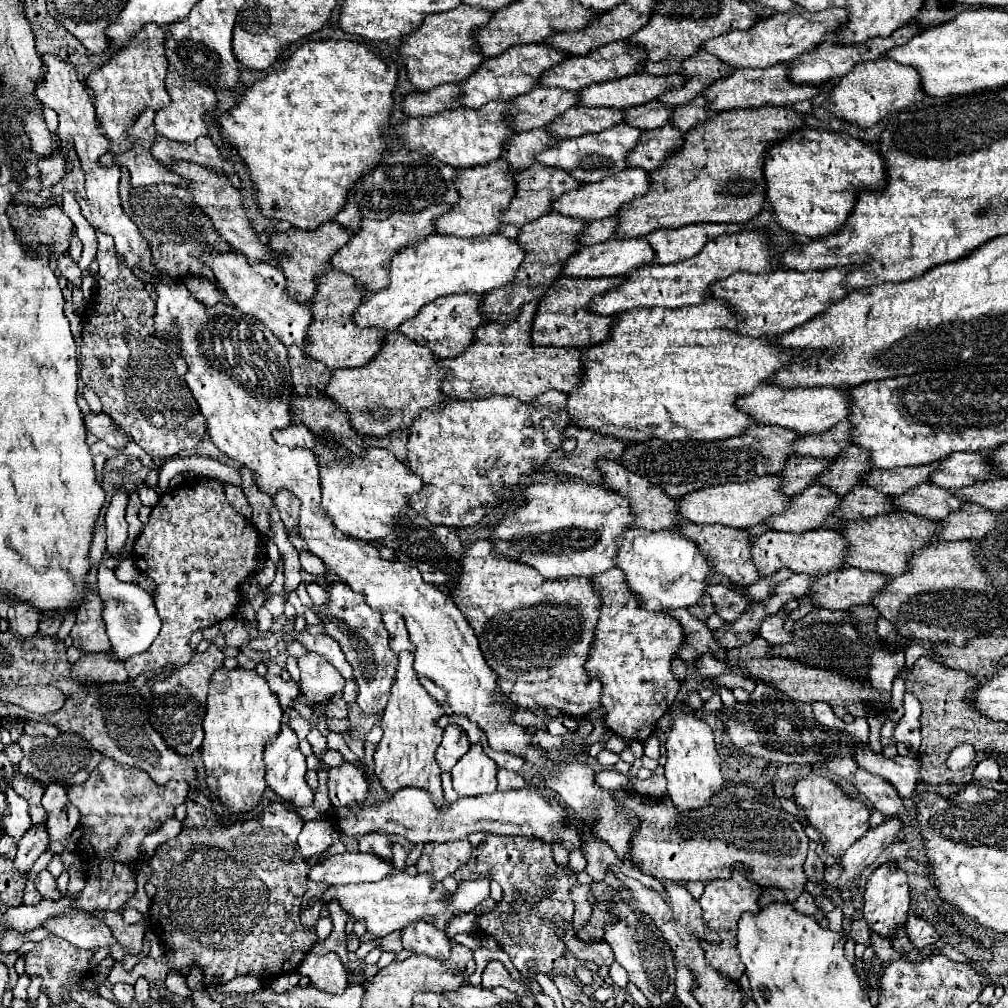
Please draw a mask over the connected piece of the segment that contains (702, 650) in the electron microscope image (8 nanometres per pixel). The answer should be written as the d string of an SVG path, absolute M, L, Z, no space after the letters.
M688 609L682 611L668 611L674 619L678 619L684 625L686 631L686 645L682 645L682 651L678 657L692 665L696 659L700 659L706 653L712 653L716 659L726 659L726 649L720 647L720 643L714 639L714 633L708 629L706 621L696 619Z

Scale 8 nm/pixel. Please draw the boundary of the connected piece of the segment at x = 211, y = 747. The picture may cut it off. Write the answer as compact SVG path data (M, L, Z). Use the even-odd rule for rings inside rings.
M240 665L234 669L218 667L210 679L208 707L204 715L204 745L202 761L206 767L206 783L226 803L232 813L250 811L260 801L266 789L266 763L264 747L278 735L282 707L278 697L270 691L264 677L254 669L246 671Z

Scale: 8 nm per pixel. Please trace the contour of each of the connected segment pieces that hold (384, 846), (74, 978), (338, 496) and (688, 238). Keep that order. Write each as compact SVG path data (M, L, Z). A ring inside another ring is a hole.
M366 833L364 837L360 837L358 839L358 851L376 853L376 855L382 855L386 859L392 859L390 839L388 839L388 835L382 835L382 833Z
M48 937L48 939L40 941L36 949L32 949L32 951L28 951L28 953L24 955L26 973L28 973L30 977L40 975L40 977L44 979L42 989L48 993L50 1005L60 1005L62 1001L68 999L68 993L62 989L62 985L64 985L66 981L78 983L78 981L88 973L88 963L90 963L92 955L94 955L94 951L82 951L82 949L70 945L68 941L60 939L60 937Z
M294 423L284 431L276 431L274 439L276 439L276 443L288 445L288 447L306 447L318 457L320 485L322 485L322 507L330 515L330 519L334 519L338 529L344 535L350 535L354 539L362 539L368 543L382 543L388 537L388 533L394 531L396 521L404 515L404 509L410 509L410 497L424 487L424 481L418 475L414 475L402 461L398 461L388 449L370 449L368 447L366 451L362 451L360 457L354 455L348 461L336 459L330 449L316 445L314 435L304 427L304 423Z
M696 223L680 229L656 229L646 235L656 253L656 263L678 263L696 255L708 241L726 233L738 233L738 223Z

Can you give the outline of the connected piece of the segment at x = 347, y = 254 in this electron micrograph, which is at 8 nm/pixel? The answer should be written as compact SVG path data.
M430 205L420 213L414 215L392 215L390 219L384 221L374 221L374 219L364 219L362 229L350 239L346 247L342 247L334 257L332 257L332 267L340 269L356 279L358 285L364 285L366 289L372 291L382 291L390 283L390 261L392 257L402 249L408 247L410 243L416 243L420 239L426 239L428 235L436 233L436 221L444 213L448 213L452 205Z

